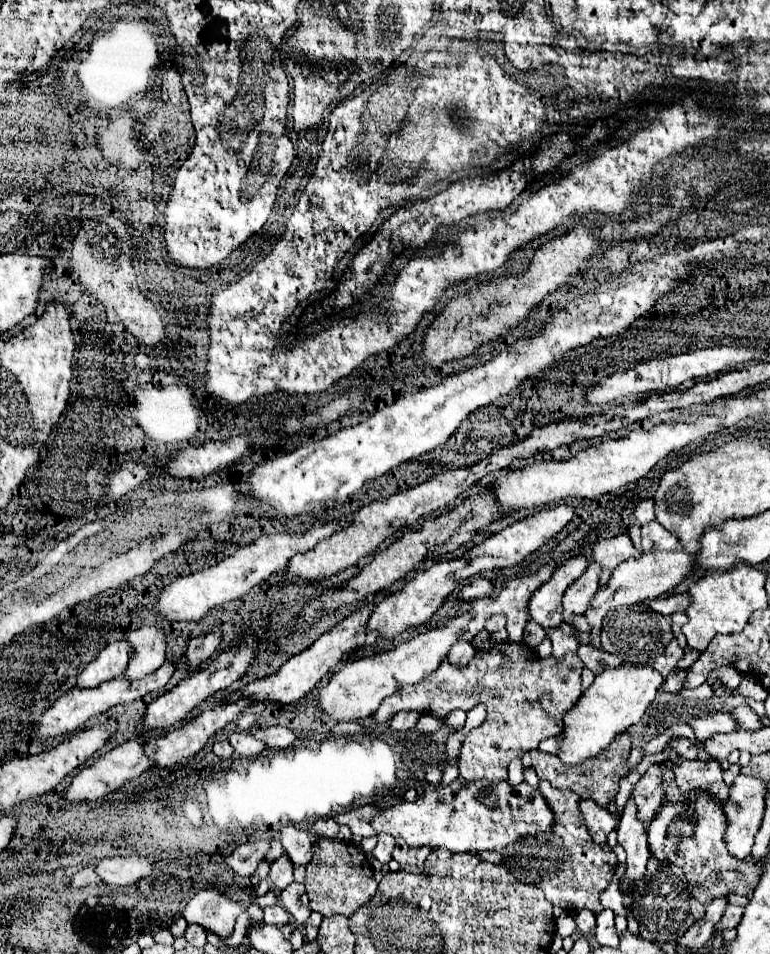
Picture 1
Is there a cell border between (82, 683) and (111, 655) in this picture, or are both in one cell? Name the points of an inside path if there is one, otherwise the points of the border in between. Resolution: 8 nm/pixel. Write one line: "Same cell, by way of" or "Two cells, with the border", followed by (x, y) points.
Same cell, by way of (94, 666)

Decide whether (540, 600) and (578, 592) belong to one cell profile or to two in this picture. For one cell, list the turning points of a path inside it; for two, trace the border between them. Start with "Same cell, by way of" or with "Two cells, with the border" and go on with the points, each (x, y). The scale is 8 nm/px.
Two cells, with the border (563, 622), (562, 596), (571, 586), (571, 583), (575, 579), (580, 578), (585, 572), (588, 560)

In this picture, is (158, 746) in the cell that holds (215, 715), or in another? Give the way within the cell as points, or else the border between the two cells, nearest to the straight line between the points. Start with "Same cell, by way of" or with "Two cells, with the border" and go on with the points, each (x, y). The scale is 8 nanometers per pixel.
Same cell, by way of (182, 735)

